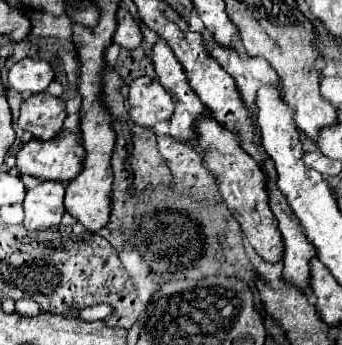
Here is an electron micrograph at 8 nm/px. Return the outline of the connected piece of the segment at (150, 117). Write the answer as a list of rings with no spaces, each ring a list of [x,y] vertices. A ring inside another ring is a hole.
[[[142,76],[132,80],[128,100],[132,104],[130,116],[138,126],[152,128],[156,122],[170,120],[174,114],[174,100],[156,78]]]

